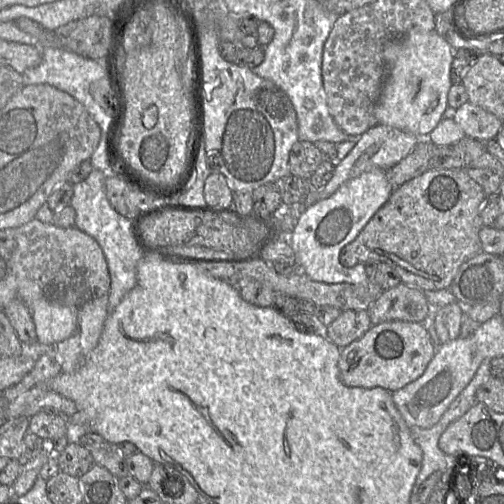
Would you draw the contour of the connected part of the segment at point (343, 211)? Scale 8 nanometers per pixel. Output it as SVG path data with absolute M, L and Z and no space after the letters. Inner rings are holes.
M374 168L347 181L330 197L310 206L300 216L288 237L298 270L314 281L327 284L360 284L367 281L365 265L360 263L344 267L340 263L340 251L358 236L378 209L388 201L393 190L387 171Z

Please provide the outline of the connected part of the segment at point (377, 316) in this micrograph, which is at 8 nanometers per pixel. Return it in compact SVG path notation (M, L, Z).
M400 283L384 290L367 311L372 325L377 325L394 320L426 323L433 309L423 291Z

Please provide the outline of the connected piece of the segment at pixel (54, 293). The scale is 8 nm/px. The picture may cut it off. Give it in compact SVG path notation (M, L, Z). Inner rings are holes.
M33 219L16 228L16 246L11 252L13 270L17 279L17 298L26 306L40 298L51 302L75 305L78 307L78 327L69 338L55 344L53 348L62 357L62 372L74 373L84 363L87 355L96 347L101 336L104 322L108 317L110 293L110 274L103 251L94 238L77 227L60 228Z

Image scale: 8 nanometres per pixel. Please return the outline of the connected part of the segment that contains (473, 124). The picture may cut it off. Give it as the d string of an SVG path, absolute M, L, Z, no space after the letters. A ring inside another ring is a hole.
M469 101L456 109L453 119L466 137L484 143L495 139L503 125L503 121L494 114Z

